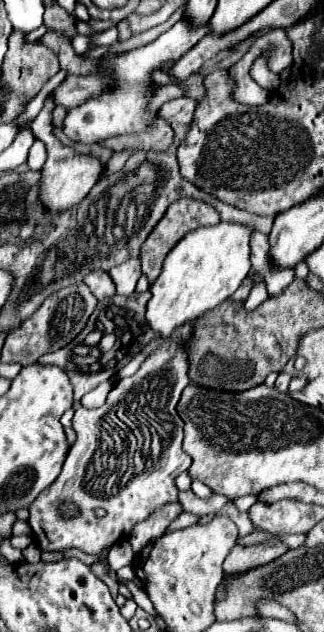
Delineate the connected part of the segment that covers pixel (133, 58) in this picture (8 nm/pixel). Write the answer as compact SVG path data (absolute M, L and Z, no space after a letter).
M189 19L177 21L169 31L165 31L161 37L157 37L153 43L133 49L121 55L113 55L109 59L109 69L113 75L117 75L117 87L113 91L107 91L101 95L101 99L89 99L89 103L83 103L77 109L69 109L69 115L65 117L65 135L73 141L81 143L95 143L99 139L107 139L113 135L123 133L141 133L147 127L147 105L151 101L151 71L159 69L165 61L177 61L183 57L191 47L195 47L205 35L209 35L209 23L195 25Z

